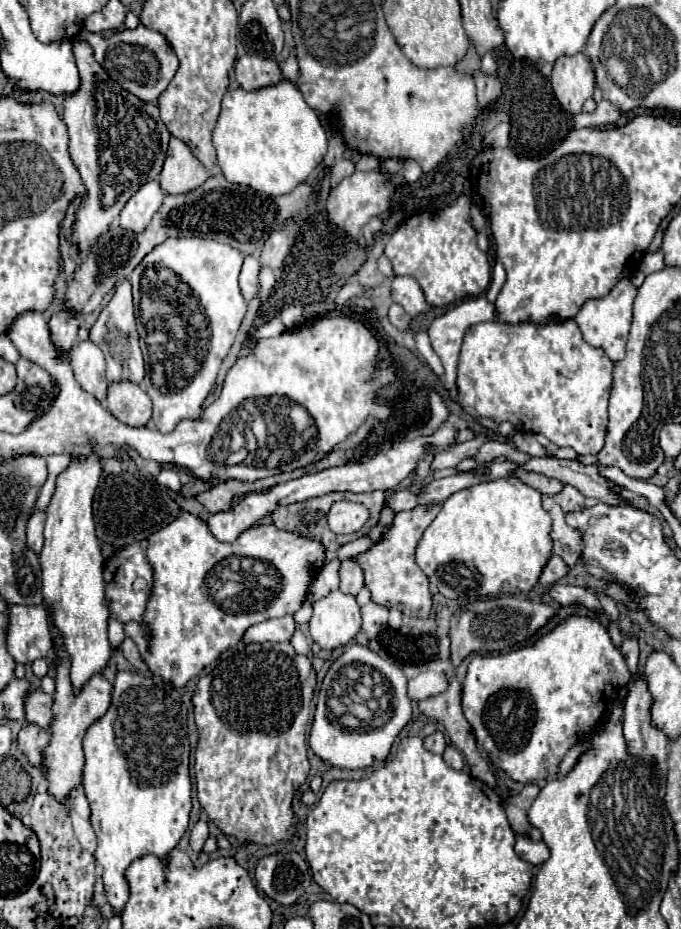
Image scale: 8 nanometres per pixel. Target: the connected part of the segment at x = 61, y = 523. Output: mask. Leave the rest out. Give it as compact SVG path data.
M94 452L84 460L78 454L72 456L70 466L56 478L56 492L46 510L44 528L44 548L40 552L42 564L42 594L46 606L54 612L54 624L62 632L62 644L70 652L72 668L70 678L74 692L78 692L84 682L100 672L110 658L108 642L108 606L104 596L104 558L100 552L100 542L94 528L94 490L100 482L102 460Z

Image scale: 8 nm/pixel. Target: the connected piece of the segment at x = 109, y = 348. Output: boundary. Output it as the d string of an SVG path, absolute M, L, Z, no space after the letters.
M120 280L116 284L116 292L112 300L102 308L96 324L90 328L90 340L100 346L106 358L106 378L108 382L142 382L144 378L144 360L138 346L138 332L136 332L136 316L132 304L132 286L128 280Z

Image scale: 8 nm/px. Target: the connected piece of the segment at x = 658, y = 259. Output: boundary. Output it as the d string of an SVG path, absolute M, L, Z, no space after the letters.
M654 252L654 254L646 254L640 262L640 270L648 276L652 272L660 272L664 268L664 258L662 258L662 252Z

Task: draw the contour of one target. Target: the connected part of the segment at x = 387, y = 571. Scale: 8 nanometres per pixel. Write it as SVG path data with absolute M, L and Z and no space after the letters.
M416 506L414 510L400 512L394 516L392 528L384 534L384 540L376 546L372 546L368 552L362 552L356 556L356 562L364 568L364 584L372 592L372 600L382 606L400 606L404 614L412 614L418 618L426 618L432 606L430 590L428 590L428 578L418 568L414 560L416 546L424 534L424 530L430 526L430 522L436 518L440 506L426 510L422 506Z

